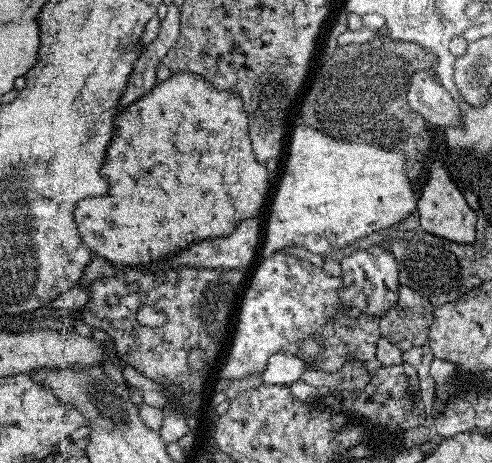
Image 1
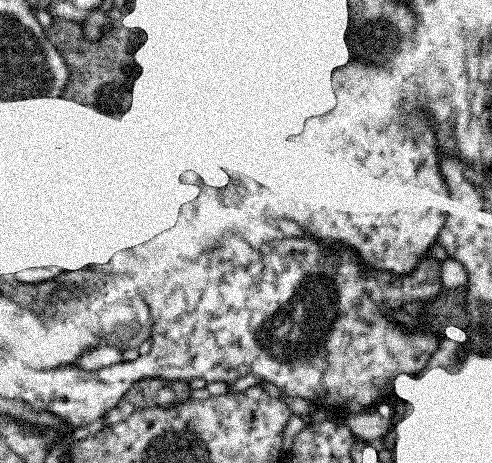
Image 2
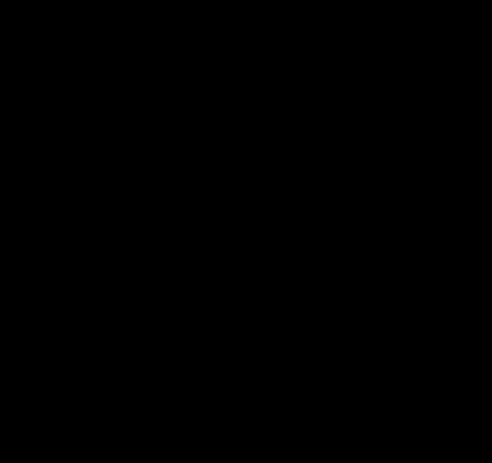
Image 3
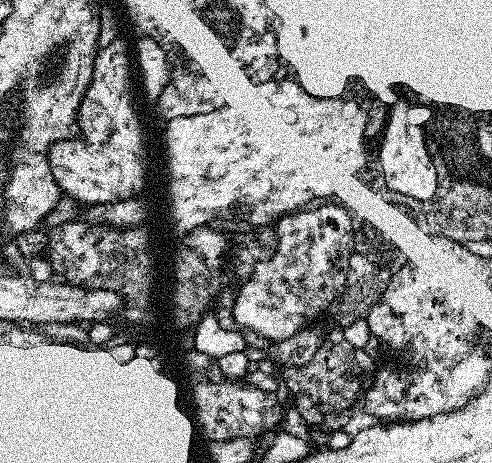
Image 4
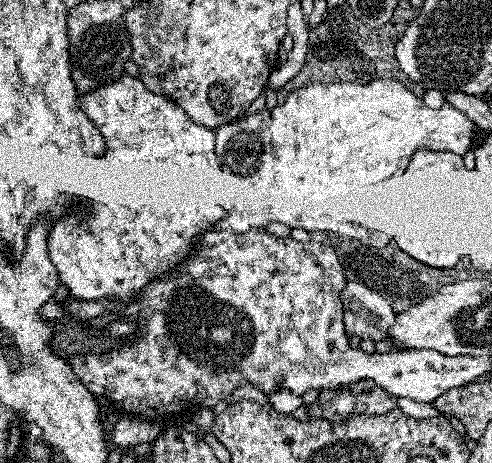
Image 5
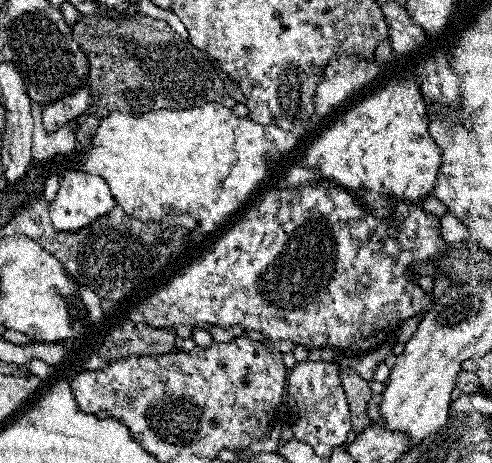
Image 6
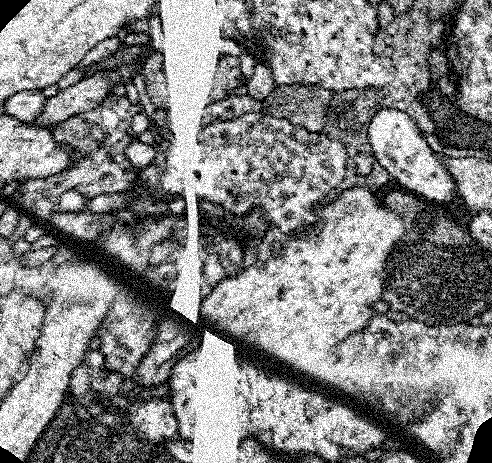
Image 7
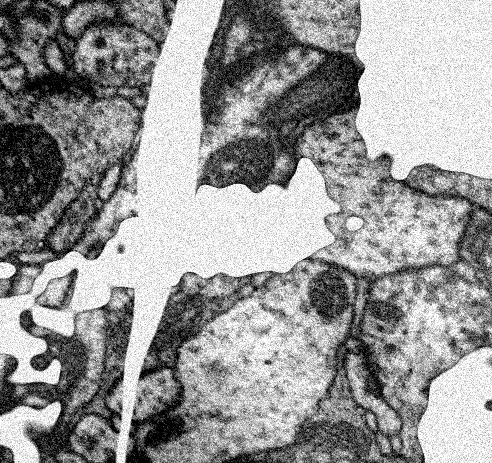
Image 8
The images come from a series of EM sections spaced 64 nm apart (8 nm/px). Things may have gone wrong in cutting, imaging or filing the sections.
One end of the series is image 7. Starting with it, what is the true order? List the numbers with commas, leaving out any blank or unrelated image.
7, 4, 1, 6, 2, 5, 8

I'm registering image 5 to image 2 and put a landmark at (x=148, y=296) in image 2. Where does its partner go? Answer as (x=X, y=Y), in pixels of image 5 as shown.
(x=348, y=277)

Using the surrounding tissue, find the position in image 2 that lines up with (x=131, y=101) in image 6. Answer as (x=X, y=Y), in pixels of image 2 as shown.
(x=99, y=102)

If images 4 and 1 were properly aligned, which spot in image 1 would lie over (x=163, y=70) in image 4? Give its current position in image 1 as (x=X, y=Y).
(x=246, y=112)

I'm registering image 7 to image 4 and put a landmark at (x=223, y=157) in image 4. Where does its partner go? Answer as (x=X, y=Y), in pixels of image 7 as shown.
(x=309, y=294)

